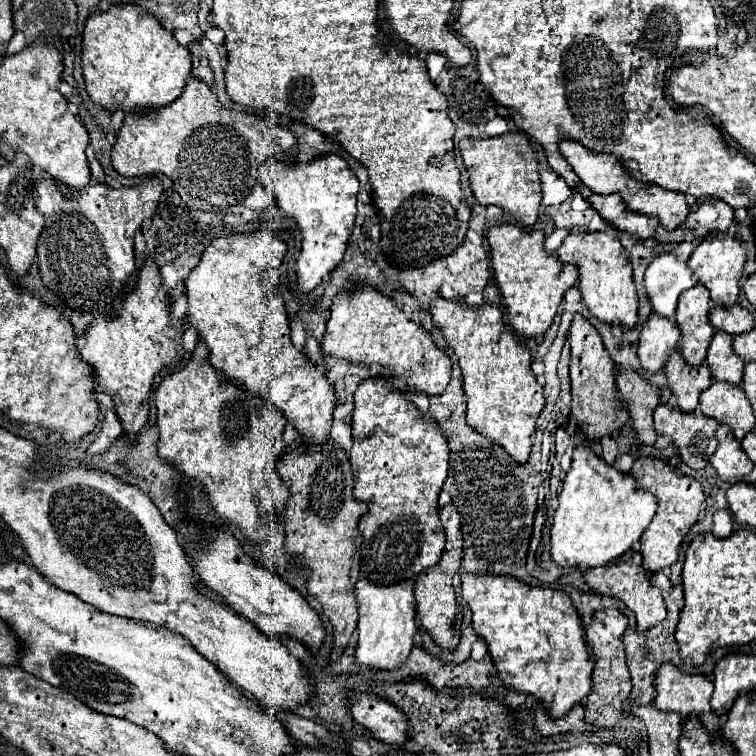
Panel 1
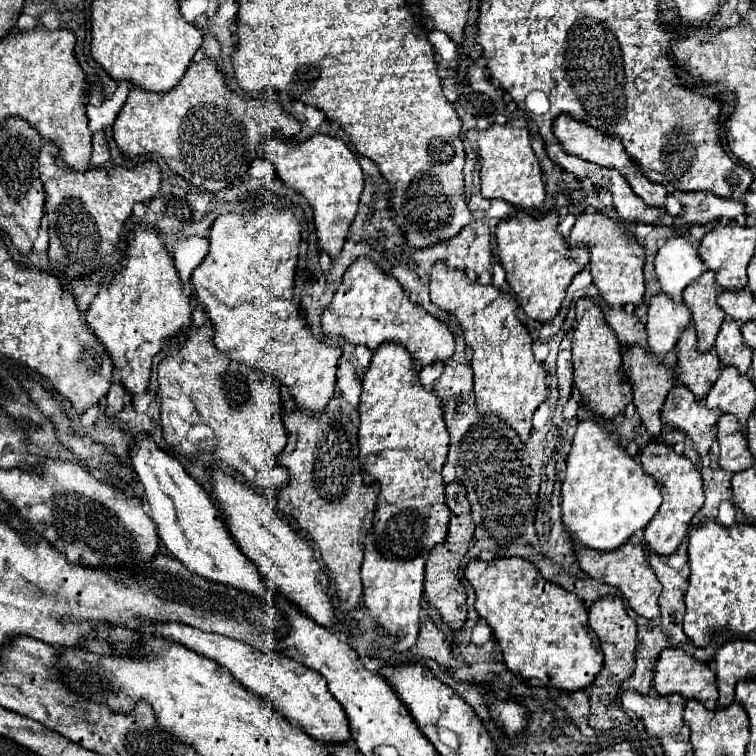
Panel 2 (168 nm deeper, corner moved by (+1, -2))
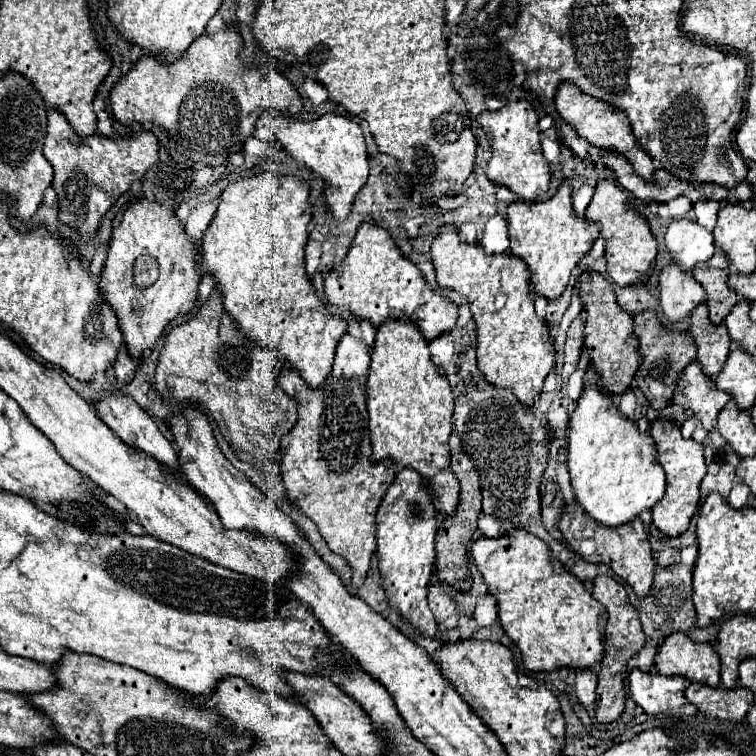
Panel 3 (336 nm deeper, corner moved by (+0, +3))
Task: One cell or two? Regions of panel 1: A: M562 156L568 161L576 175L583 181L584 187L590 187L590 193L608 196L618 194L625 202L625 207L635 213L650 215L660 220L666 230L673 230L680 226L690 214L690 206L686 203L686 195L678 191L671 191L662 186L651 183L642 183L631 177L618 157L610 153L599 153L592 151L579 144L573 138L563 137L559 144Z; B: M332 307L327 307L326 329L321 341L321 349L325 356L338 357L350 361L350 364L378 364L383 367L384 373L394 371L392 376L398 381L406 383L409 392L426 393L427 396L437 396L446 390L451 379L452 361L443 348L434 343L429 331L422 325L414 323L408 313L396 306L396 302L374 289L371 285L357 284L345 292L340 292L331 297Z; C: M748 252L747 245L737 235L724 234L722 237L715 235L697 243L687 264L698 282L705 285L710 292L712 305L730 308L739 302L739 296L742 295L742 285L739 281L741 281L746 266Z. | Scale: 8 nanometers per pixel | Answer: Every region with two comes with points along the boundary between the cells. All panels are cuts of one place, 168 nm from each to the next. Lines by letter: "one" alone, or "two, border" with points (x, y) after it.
A: one
B: one
C: one

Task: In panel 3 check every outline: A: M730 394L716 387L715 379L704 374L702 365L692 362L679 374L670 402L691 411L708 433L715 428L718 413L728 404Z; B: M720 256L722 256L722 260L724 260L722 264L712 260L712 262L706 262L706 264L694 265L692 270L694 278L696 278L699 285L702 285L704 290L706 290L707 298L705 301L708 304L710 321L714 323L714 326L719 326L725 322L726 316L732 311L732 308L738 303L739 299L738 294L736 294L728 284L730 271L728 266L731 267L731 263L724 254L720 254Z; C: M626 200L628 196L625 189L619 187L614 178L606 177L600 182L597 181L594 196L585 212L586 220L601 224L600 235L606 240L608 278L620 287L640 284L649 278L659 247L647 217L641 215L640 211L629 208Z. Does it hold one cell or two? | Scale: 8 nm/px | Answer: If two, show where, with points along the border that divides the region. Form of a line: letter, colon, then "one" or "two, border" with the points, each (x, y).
A: one
B: one
C: one

